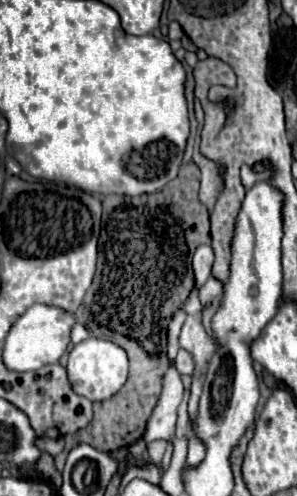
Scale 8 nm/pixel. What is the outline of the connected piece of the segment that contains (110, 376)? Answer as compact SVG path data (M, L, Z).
M88 337L86 341L78 343L72 347L68 353L68 381L74 393L90 399L90 401L104 401L110 399L128 379L128 357L126 351L112 341L98 339L98 337Z

